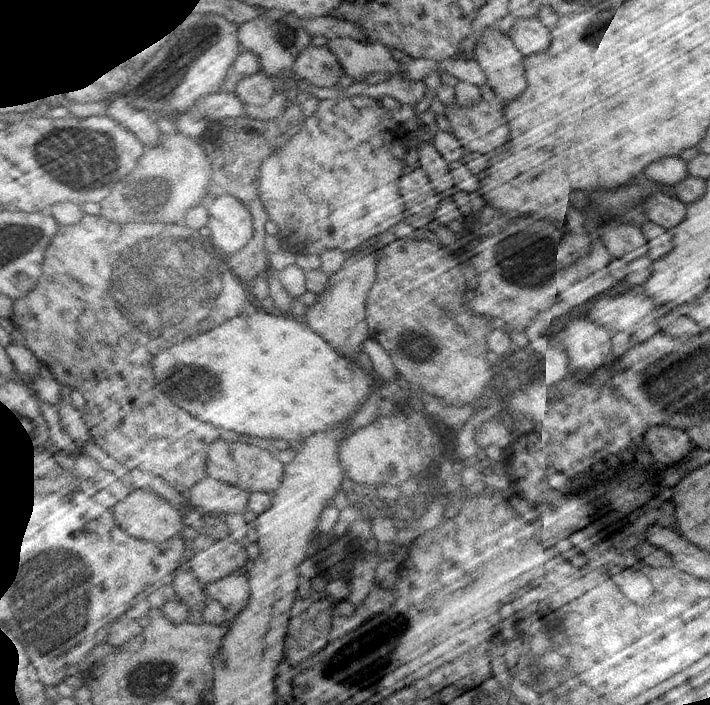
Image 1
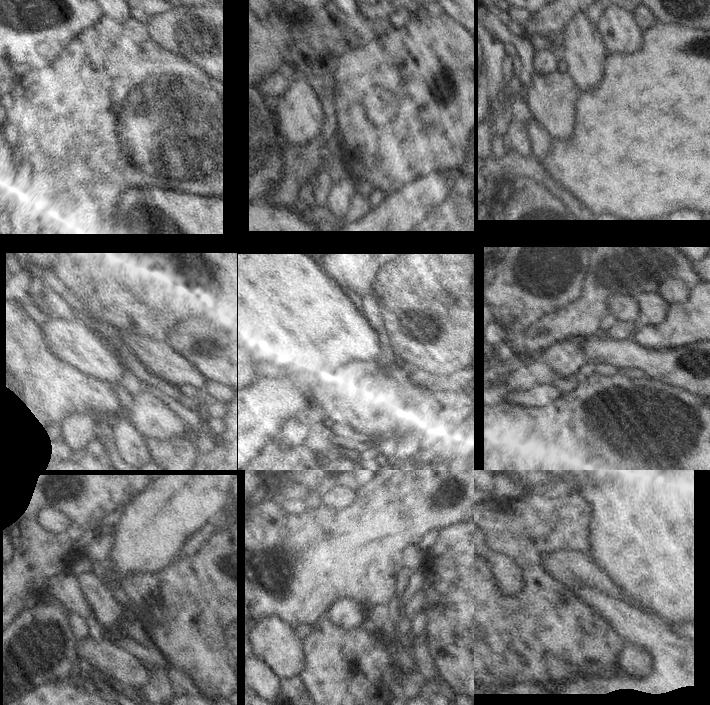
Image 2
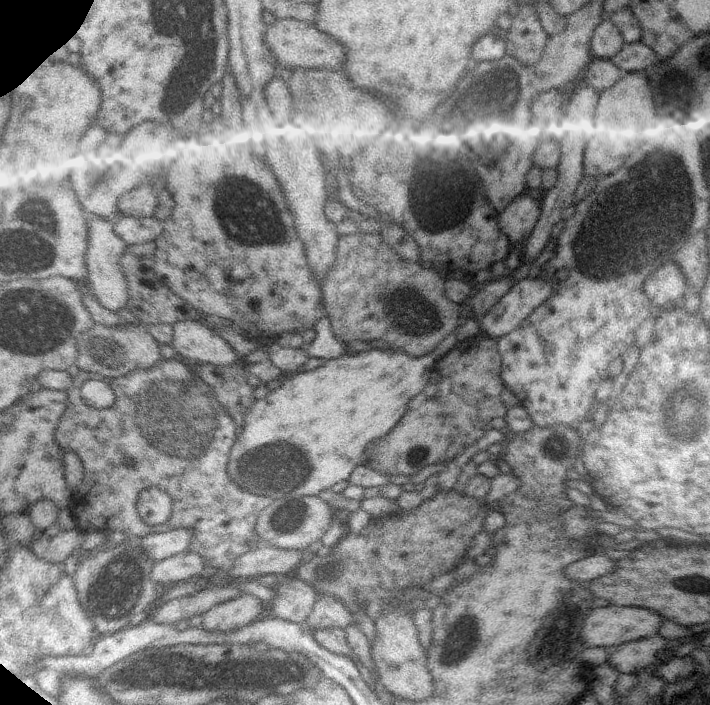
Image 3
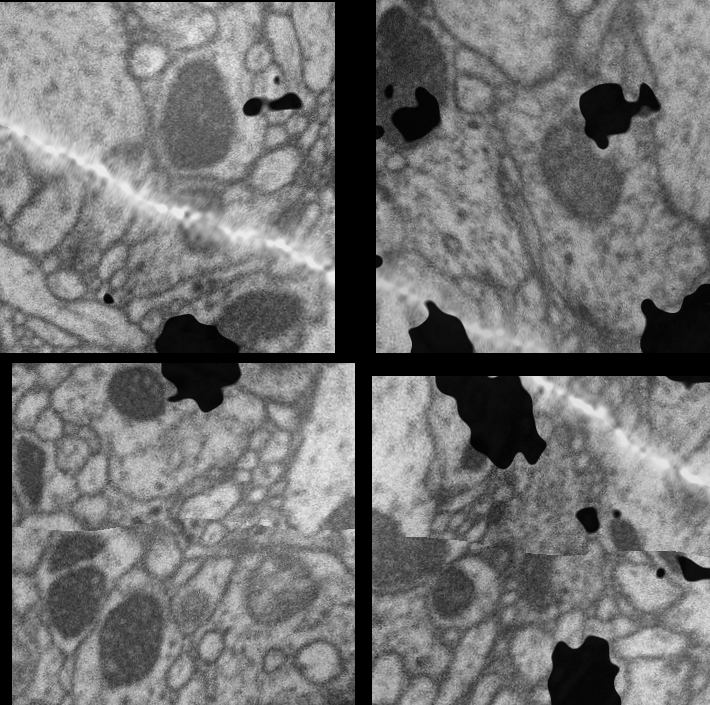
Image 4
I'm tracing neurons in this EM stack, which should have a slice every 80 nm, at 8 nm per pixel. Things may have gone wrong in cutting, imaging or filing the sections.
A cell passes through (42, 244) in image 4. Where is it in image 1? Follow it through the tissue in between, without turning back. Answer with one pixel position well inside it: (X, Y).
(496, 53)

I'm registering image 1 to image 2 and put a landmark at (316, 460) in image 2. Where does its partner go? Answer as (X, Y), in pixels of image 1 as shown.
(355, 533)

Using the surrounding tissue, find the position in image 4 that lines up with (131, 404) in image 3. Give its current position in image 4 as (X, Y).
(236, 619)

